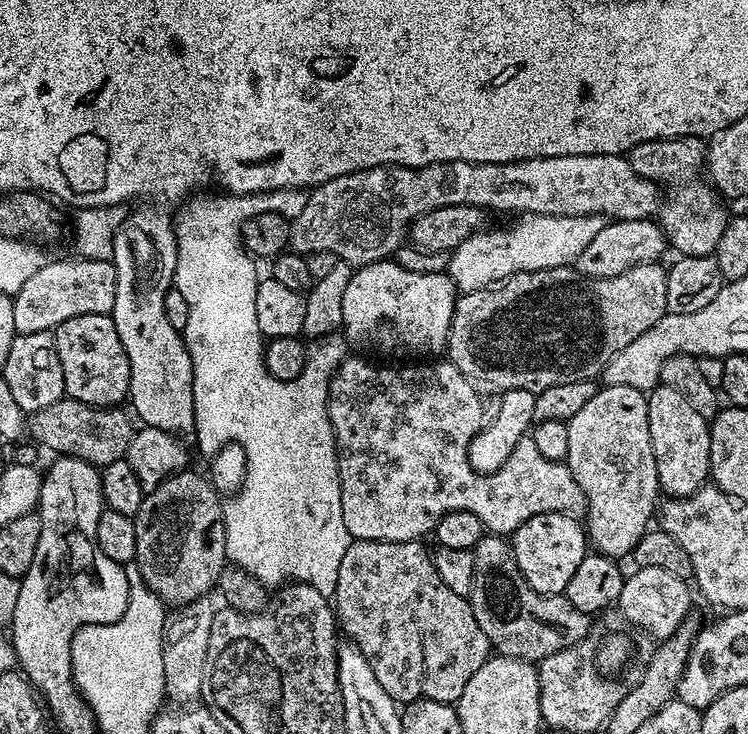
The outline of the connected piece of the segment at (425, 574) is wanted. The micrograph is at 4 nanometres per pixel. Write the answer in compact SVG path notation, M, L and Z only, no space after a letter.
M353 540L348 545L346 554L342 557L342 566L338 566L338 582L334 593L334 611L339 624L351 643L362 650L362 658L370 662L370 670L374 670L374 678L378 678L378 683L382 685L382 690L390 694L390 698L399 702L401 705L410 703L412 700L433 700L443 704L455 705L457 698L466 690L466 682L474 678L478 666L486 662L490 655L490 645L486 634L482 634L482 626L478 626L478 618L474 618L469 597L454 594L442 578L438 578L438 570L432 561L432 552L423 548L420 540L407 540L406 542L390 542L389 540Z

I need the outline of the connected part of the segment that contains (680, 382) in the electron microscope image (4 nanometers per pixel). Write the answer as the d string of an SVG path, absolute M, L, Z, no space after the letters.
M694 356L668 358L662 366L660 385L647 393L650 438L658 466L660 491L665 497L689 496L705 487L710 473L709 422L722 407L718 389L706 383Z

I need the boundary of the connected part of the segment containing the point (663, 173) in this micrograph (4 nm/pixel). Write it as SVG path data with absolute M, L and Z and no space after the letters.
M675 136L650 142L638 142L627 152L630 166L642 178L669 184L676 188L672 197L661 203L658 223L664 231L664 239L677 248L680 256L713 255L722 239L722 230L726 230L730 211L725 197L721 196L707 179L696 180L706 168L706 144L699 136Z

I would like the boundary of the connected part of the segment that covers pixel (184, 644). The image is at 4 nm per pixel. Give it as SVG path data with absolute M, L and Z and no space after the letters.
M207 595L189 604L173 607L165 618L162 646L162 665L165 670L164 695L169 701L180 706L195 701L202 690L202 678L208 665L206 650L210 646L210 622L217 609L217 605L212 604L212 599L211 595Z

